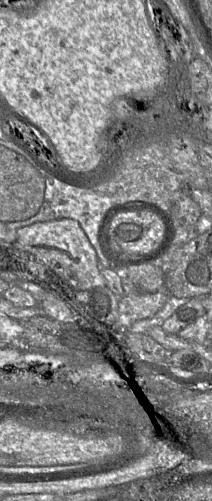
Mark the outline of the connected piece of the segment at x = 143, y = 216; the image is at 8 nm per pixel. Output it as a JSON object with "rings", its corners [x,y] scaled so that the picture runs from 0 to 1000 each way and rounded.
{"rings":[[[642,417],[557,425],[524,441],[514,467],[594,505],[651,509],[731,501],[797,465],[792,447],[717,417]]]}

